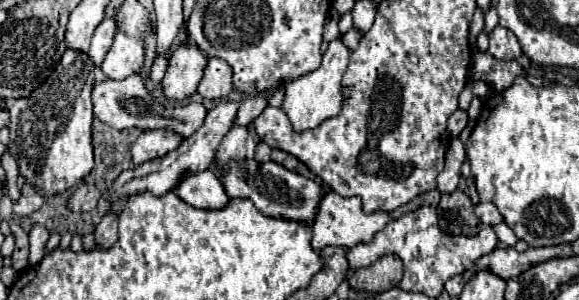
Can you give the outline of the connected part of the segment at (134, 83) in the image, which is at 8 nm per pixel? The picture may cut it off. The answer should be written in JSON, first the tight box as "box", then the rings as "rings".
{"box":[93,75,205,139],"rings":[[[131,75],[123,81],[113,81],[113,79],[105,79],[101,83],[93,83],[93,115],[95,119],[115,127],[115,129],[127,129],[127,127],[137,127],[141,131],[151,131],[151,129],[165,129],[171,127],[175,129],[179,135],[183,135],[183,139],[191,137],[205,121],[205,107],[201,103],[189,103],[187,107],[163,107],[161,103],[157,103],[151,93],[147,91],[141,75]]]}

